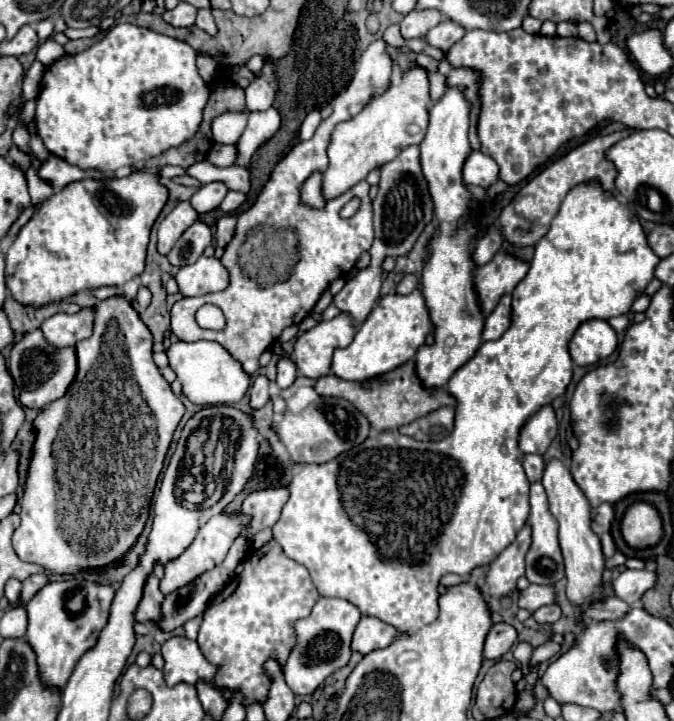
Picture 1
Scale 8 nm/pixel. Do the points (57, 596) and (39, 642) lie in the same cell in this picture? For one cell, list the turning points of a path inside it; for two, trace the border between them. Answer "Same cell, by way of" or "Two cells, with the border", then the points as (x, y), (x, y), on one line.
Same cell, by way of (53, 619)

